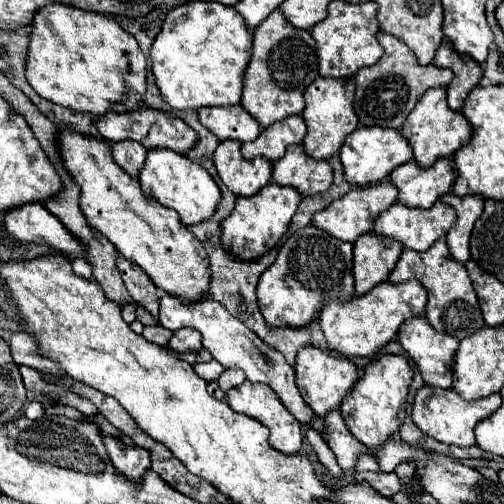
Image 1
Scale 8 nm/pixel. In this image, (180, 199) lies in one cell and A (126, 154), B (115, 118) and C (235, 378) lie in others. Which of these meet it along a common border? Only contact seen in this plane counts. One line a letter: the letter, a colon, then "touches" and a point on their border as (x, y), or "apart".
A: touches (143, 163)
B: touches (168, 149)
C: apart

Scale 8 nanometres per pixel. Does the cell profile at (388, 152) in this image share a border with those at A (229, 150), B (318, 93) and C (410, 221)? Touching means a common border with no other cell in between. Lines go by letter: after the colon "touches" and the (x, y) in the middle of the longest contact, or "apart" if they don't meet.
A: apart
B: touches (345, 139)
C: apart

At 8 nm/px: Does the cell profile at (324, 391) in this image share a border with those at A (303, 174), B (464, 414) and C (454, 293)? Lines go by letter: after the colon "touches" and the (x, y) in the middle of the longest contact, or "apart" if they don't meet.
A: apart
B: apart
C: apart

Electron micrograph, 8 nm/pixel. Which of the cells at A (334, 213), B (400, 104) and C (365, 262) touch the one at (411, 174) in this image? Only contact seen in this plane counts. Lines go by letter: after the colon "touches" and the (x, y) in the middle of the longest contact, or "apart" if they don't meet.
A: touches (395, 186)
B: apart
C: apart

